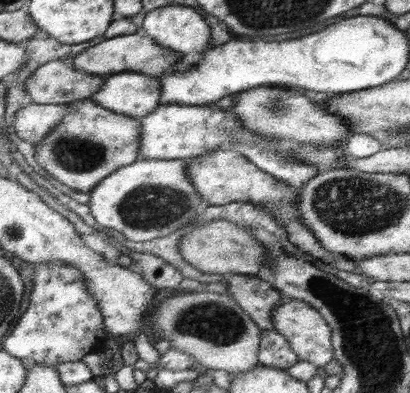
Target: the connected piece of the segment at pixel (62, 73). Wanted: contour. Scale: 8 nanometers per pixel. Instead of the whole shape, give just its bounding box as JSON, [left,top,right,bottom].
[26,58,105,104]

